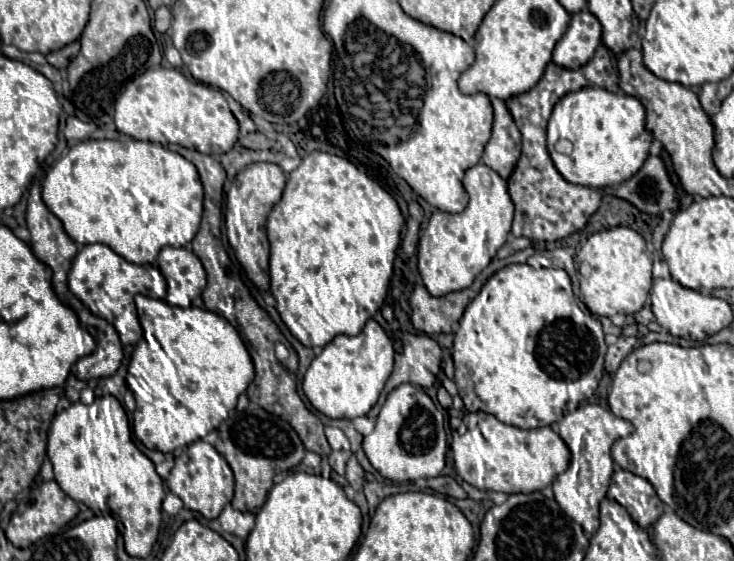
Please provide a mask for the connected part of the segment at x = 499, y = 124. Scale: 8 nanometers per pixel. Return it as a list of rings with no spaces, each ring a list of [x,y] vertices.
[[[492,97],[490,101],[494,107],[494,129],[482,161],[490,169],[494,169],[502,179],[508,179],[522,153],[522,137],[516,123],[512,121],[506,103],[496,97]]]

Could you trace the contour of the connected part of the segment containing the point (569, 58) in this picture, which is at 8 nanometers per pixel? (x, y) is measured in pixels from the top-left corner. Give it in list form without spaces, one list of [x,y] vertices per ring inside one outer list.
[[[578,11],[572,15],[570,27],[556,43],[552,61],[566,69],[578,69],[586,65],[602,39],[602,25],[590,11]]]

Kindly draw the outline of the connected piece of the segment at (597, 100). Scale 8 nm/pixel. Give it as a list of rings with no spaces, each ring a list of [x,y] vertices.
[[[588,86],[580,91],[564,95],[556,105],[547,124],[547,148],[558,169],[558,173],[574,185],[584,185],[590,189],[604,189],[620,185],[630,179],[648,157],[652,145],[652,135],[644,129],[644,107],[638,99],[622,91],[612,93],[602,87]]]

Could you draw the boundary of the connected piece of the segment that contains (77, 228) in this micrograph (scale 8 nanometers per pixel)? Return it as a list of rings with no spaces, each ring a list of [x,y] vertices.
[[[94,139],[94,141],[80,141],[76,143],[64,157],[60,157],[50,171],[46,173],[44,185],[42,185],[42,199],[46,203],[46,207],[62,221],[64,231],[68,233],[68,237],[80,245],[88,245],[88,243],[102,243],[108,245],[112,251],[116,251],[118,255],[122,255],[126,261],[130,263],[154,263],[160,249],[170,245],[170,247],[184,247],[186,243],[190,243],[194,239],[194,235],[200,229],[200,219],[202,219],[202,201],[204,201],[204,187],[202,181],[198,177],[196,167],[184,159],[180,153],[174,153],[158,143],[150,143],[150,141],[136,141],[136,139]]]

